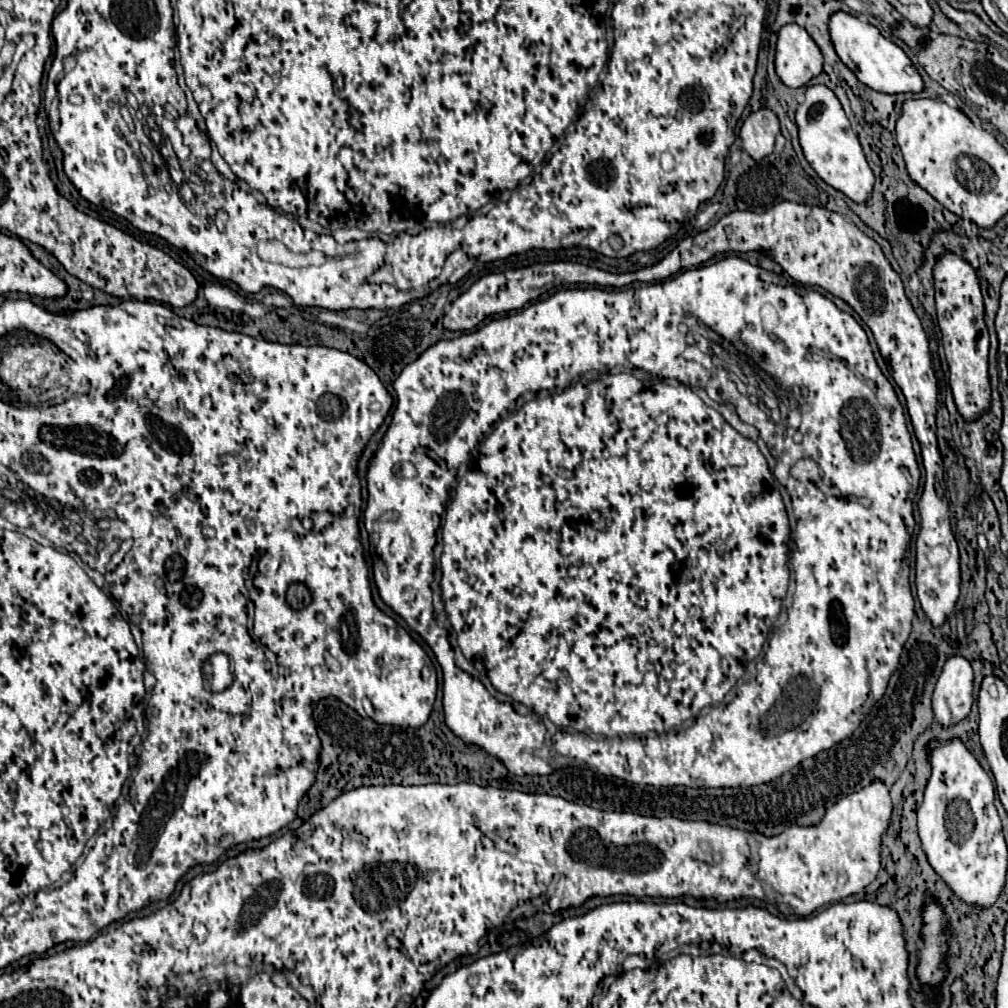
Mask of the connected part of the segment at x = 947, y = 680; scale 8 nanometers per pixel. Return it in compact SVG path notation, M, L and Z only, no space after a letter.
M952 655L946 659L932 695L932 707L938 723L948 727L970 713L974 701L972 679L972 665L966 657Z

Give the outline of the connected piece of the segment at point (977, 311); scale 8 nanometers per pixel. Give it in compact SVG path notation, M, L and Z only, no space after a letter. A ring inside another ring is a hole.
M944 255L934 265L935 305L942 347L950 367L950 387L958 411L966 421L978 419L990 405L988 381L988 329L984 325L984 303L974 269L958 255Z

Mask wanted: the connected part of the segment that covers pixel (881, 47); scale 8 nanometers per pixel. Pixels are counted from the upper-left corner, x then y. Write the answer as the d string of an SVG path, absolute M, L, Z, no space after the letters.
M840 11L830 19L830 37L842 63L870 89L888 95L920 93L924 89L924 81L916 67L912 65L912 61L908 59L908 55L898 45L884 39L874 25Z

